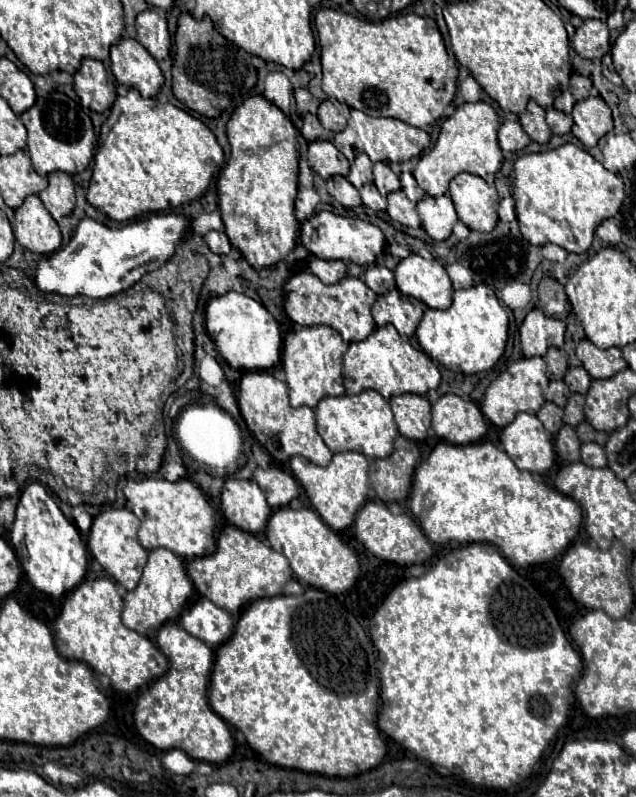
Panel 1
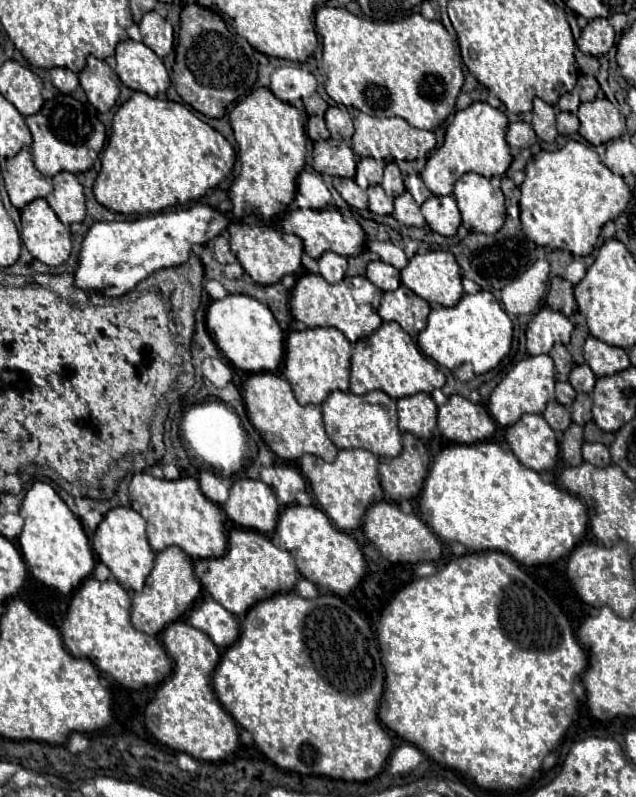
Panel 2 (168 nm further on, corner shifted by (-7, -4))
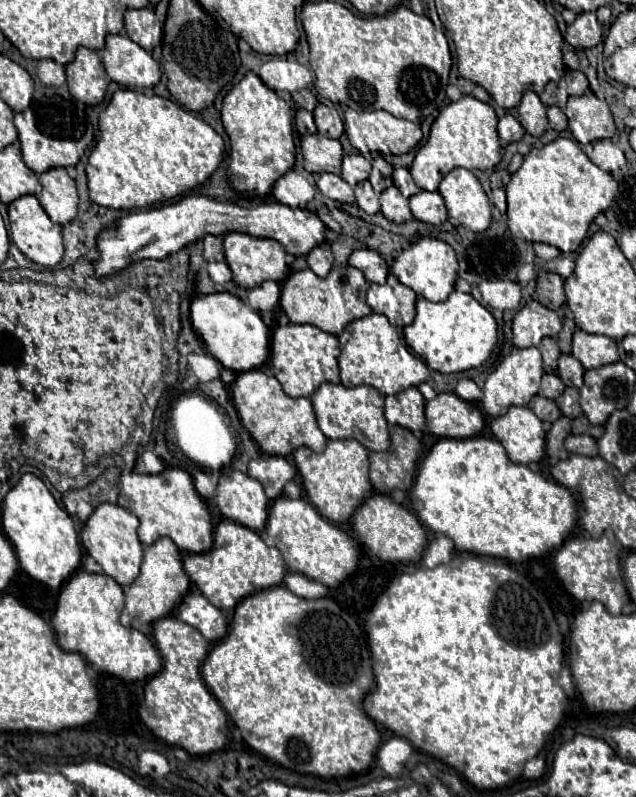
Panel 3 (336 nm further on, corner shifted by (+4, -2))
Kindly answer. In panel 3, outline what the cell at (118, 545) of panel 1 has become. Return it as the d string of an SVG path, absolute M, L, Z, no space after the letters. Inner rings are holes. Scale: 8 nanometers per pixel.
M101 503L91 513L91 517L87 519L81 531L81 543L87 549L87 553L119 585L131 585L131 581L139 575L143 547L141 547L141 541L137 539L137 527L139 527L139 519L133 513L129 513L125 507L119 507L113 503Z

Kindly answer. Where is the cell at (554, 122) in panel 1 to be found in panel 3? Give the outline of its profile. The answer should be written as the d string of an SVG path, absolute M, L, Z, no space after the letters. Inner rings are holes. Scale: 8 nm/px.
M549 107L549 109L547 109L547 117L549 117L549 125L551 125L555 131L567 129L567 117L565 117L565 113L563 113L559 107Z

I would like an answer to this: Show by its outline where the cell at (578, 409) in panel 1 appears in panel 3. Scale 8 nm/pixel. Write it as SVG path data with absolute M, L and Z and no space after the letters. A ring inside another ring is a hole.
M567 387L557 399L555 403L559 405L561 413L569 419L575 419L581 415L581 407L579 407L579 391L575 387Z

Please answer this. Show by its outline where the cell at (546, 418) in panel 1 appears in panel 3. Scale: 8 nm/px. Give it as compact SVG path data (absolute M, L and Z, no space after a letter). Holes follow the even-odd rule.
M535 395L535 397L531 399L531 403L529 403L529 409L531 409L541 421L545 421L545 423L553 423L553 421L557 421L557 419L561 417L561 411L559 411L559 407L555 405L555 401L553 401L553 399L547 399L547 397L543 397L543 395Z

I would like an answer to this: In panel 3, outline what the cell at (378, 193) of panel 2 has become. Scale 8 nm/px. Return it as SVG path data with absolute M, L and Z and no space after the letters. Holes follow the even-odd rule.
M361 181L359 185L355 185L355 199L357 199L357 205L365 213L377 213L379 211L379 199L377 199L375 191L371 189L369 181Z

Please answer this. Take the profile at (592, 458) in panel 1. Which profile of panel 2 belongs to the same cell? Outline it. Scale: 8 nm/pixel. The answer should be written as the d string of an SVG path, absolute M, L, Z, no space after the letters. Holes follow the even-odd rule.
M584 443L582 455L584 455L584 461L588 461L596 467L606 467L612 463L608 447L604 447L602 443Z

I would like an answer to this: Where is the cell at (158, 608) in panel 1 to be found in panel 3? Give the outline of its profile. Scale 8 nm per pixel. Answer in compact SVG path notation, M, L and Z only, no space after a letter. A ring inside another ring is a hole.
M161 537L159 541L155 541L145 549L139 577L131 585L123 588L125 609L121 613L121 623L125 627L137 627L171 615L179 605L179 601L183 599L183 595L189 591L189 585L191 581L183 571L179 547L169 537Z

